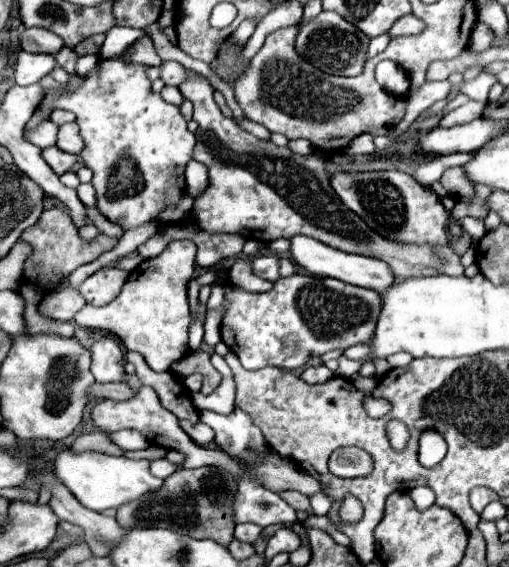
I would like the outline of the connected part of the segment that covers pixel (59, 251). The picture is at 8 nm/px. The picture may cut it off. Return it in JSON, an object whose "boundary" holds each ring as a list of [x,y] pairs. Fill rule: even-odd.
{"boundary":[[[53,206],[49,210],[45,210],[41,214],[39,222],[21,234],[21,240],[29,242],[33,248],[23,266],[23,280],[39,282],[39,284],[49,284],[49,282],[55,282],[57,278],[69,276],[75,268],[93,262],[95,258],[99,258],[103,252],[111,250],[117,244],[117,240],[113,240],[105,234],[101,234],[93,242],[81,240],[79,234],[75,232],[75,226],[71,224],[71,218],[67,216],[67,212],[61,206]]]}

